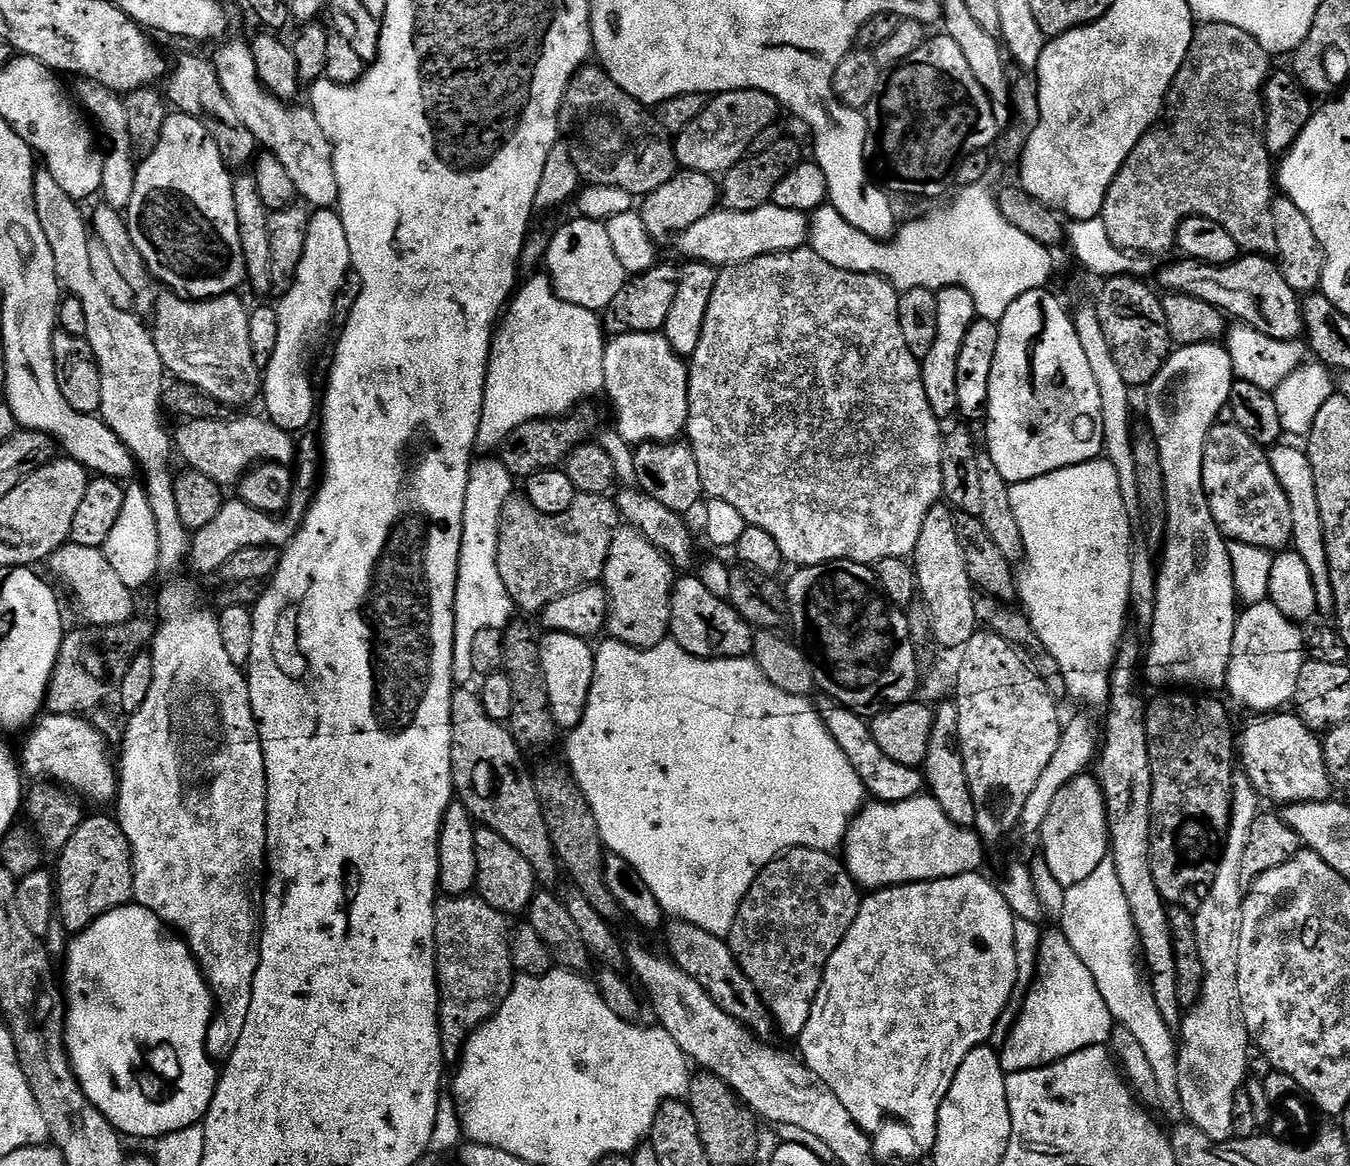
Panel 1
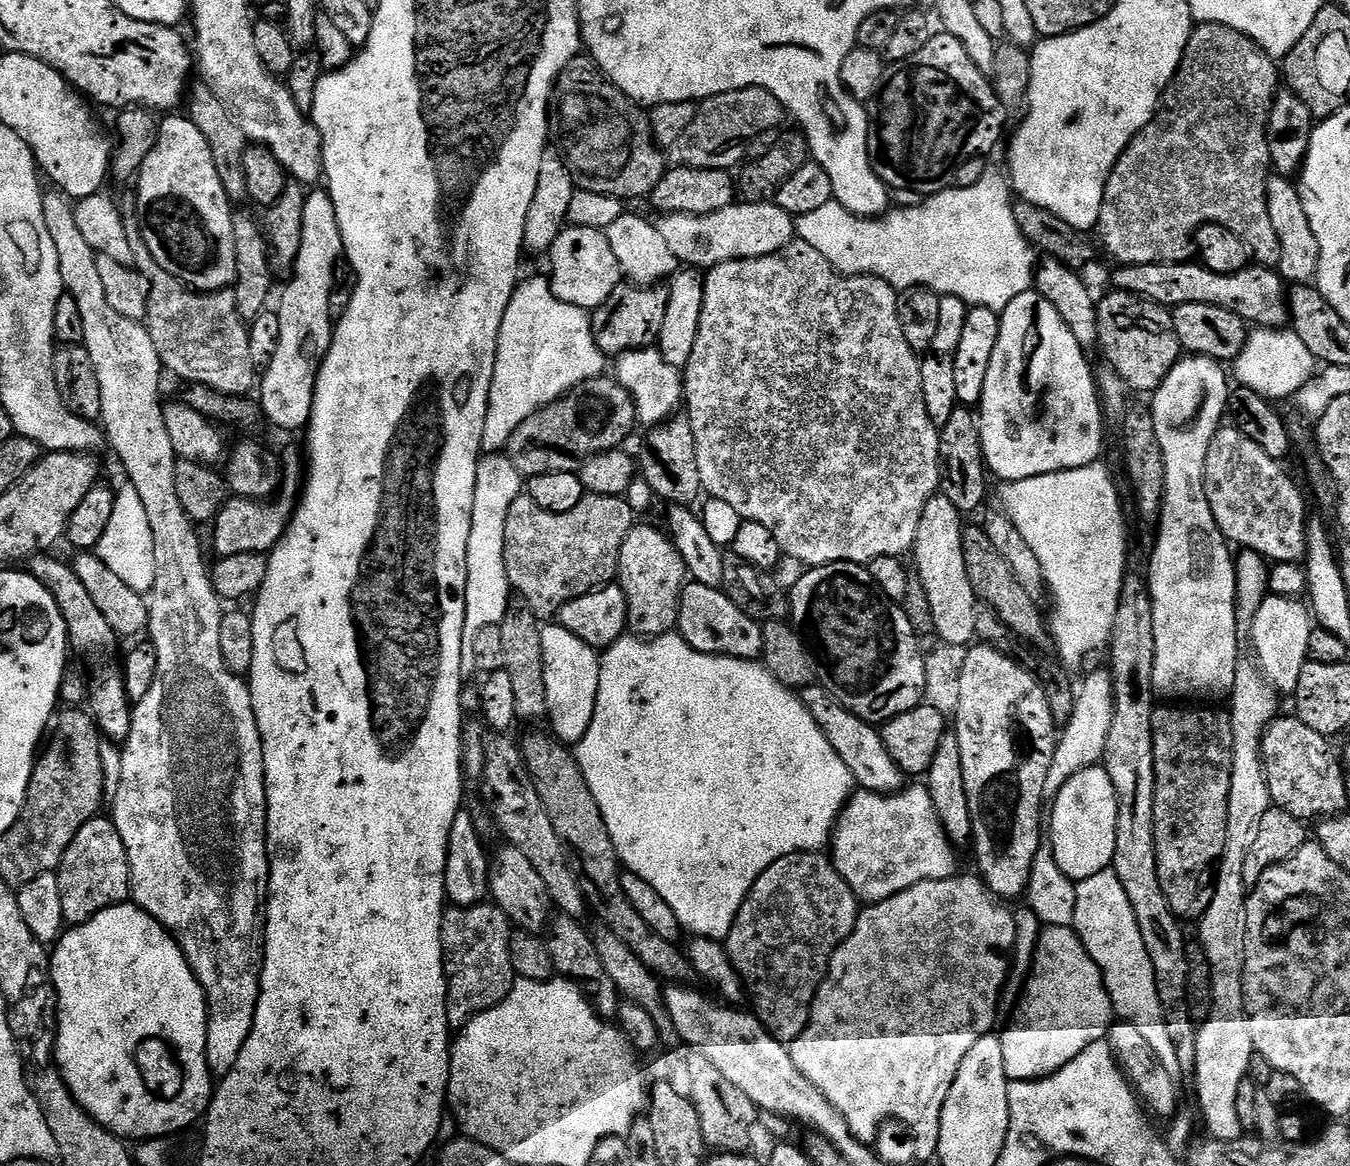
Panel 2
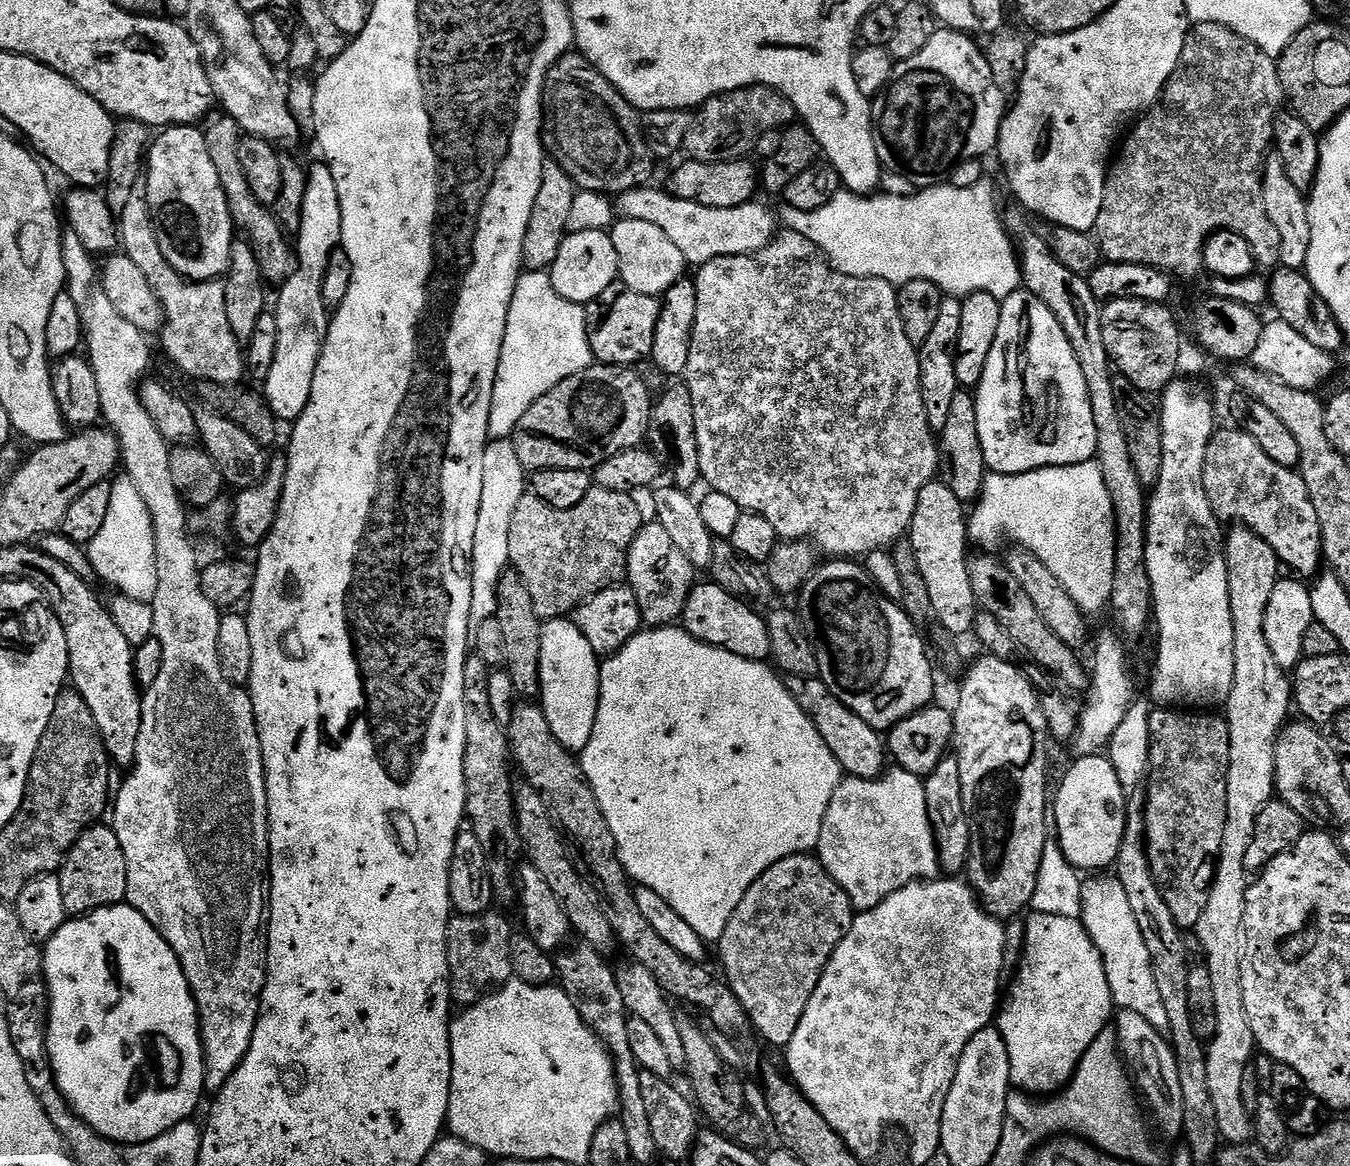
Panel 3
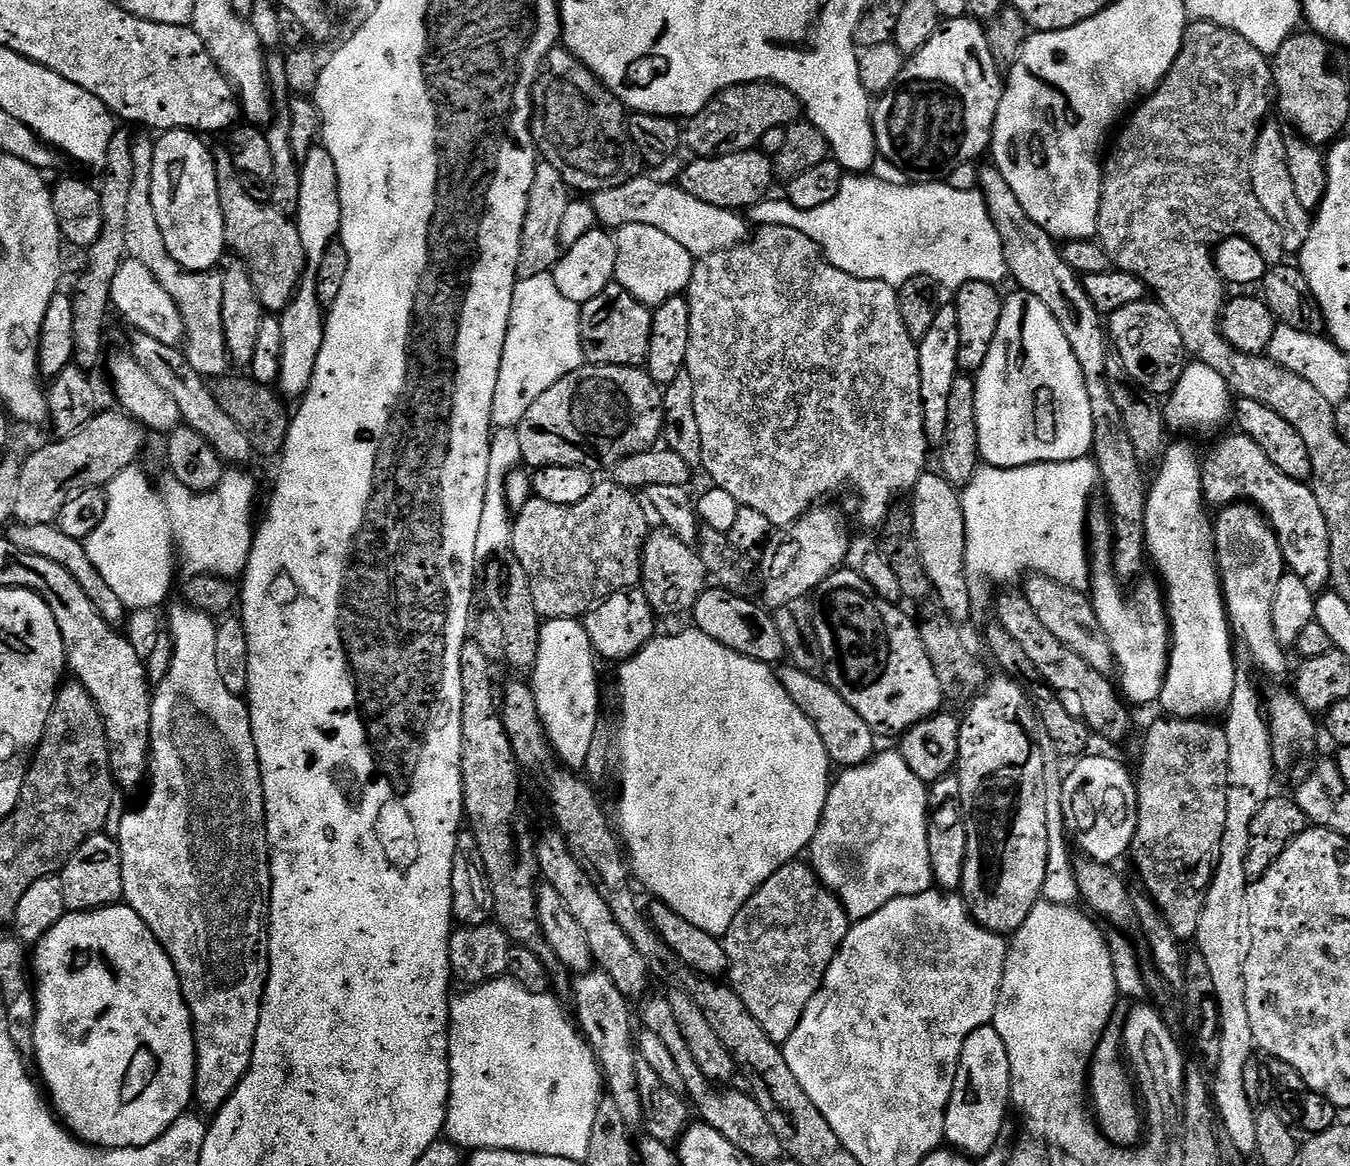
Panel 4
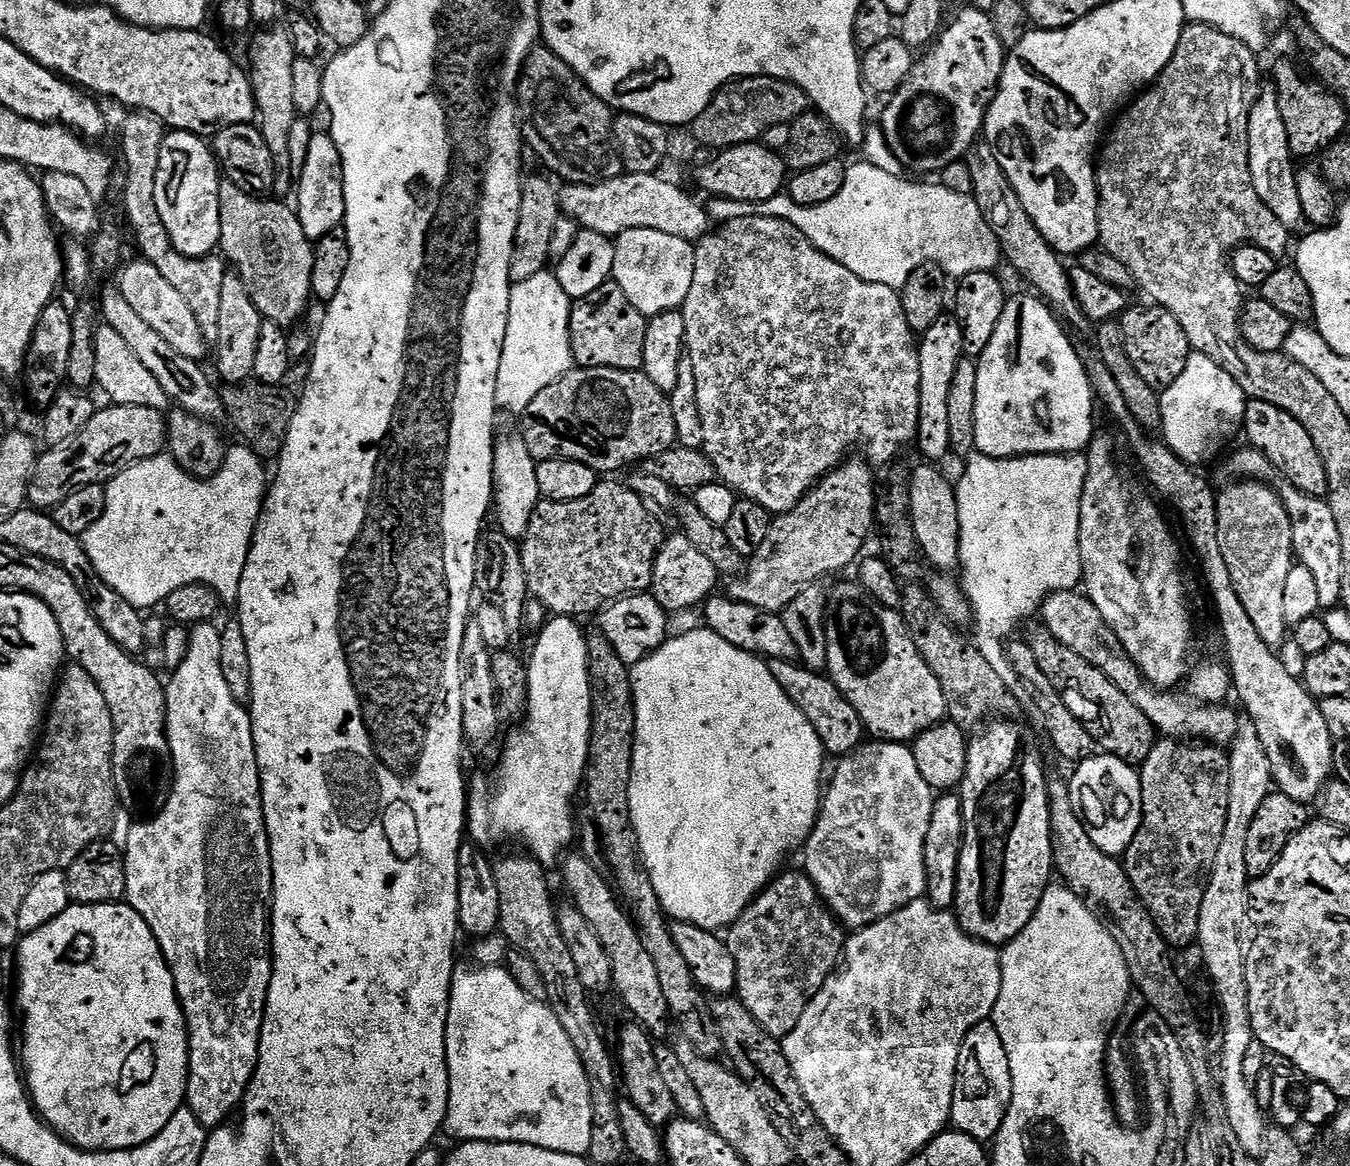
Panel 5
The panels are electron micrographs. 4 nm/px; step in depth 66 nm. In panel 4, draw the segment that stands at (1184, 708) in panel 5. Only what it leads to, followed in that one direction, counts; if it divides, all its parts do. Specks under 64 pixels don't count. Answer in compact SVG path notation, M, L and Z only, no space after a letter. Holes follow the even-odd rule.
M1029 575L1023 581L1022 594L1034 606L1038 613L1038 619L1062 642L1062 646L1070 646L1078 658L1086 658L1094 670L1105 674L1112 674L1117 671L1116 659L1112 643L1106 638L1106 630L1102 630L1102 622L1098 622L1098 614L1092 608L1092 601L1081 589L1071 588L1065 584L1059 584L1051 580L1049 576Z

